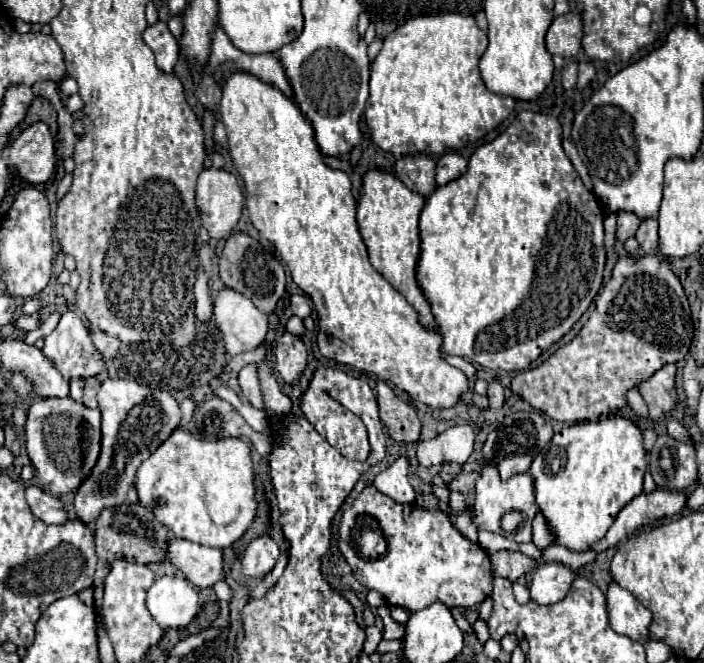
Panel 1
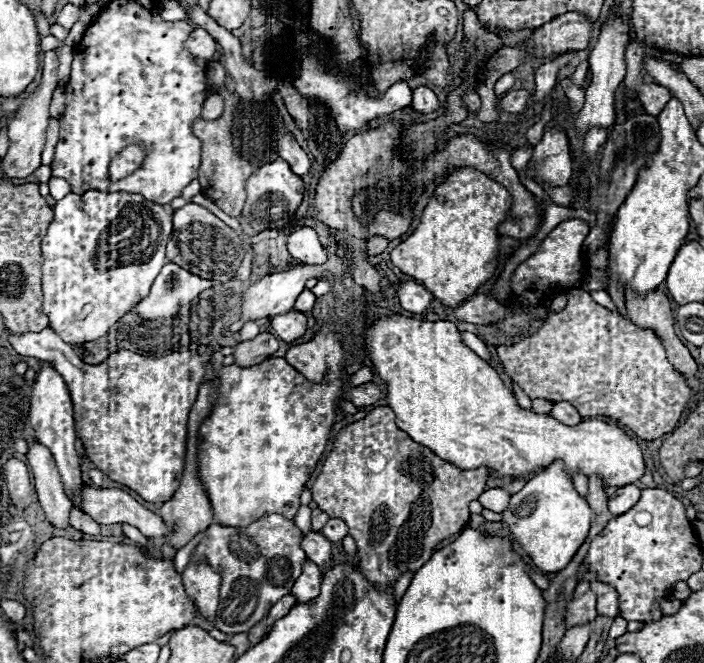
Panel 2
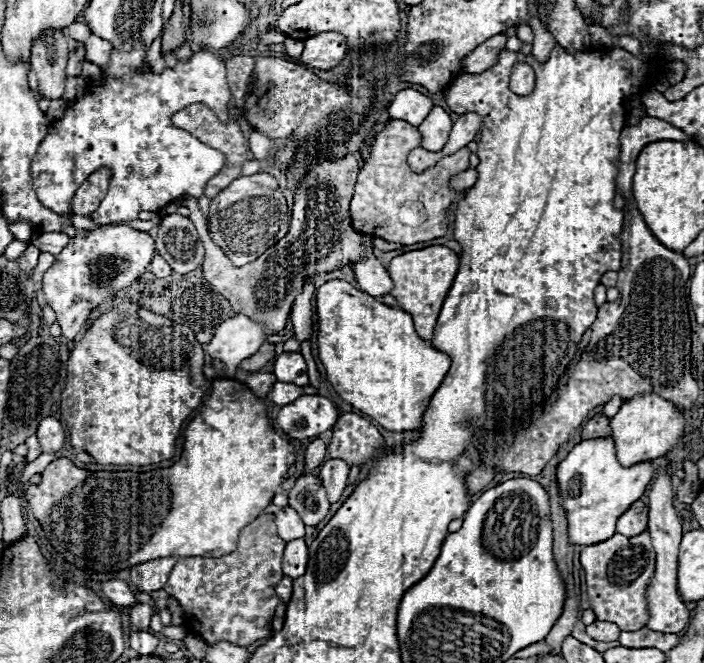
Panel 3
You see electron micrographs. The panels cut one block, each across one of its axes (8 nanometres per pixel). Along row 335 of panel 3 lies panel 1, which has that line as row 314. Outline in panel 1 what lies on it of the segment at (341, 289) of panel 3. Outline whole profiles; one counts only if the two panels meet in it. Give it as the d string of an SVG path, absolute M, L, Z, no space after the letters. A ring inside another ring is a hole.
M238 70L238 72L230 74L226 78L226 82L224 82L222 102L220 102L220 116L222 116L222 122L226 126L226 134L228 134L228 154L230 154L232 162L234 162L238 174L244 178L244 186L246 186L246 208L248 208L248 216L250 216L254 228L260 232L262 238L266 238L266 240L270 240L274 244L274 248L280 254L282 262L288 266L288 270L292 274L292 280L314 302L314 308L316 308L316 314L318 314L318 324L320 324L320 330L318 330L318 348L320 348L320 354L326 356L326 358L330 358L330 360L336 360L340 364L346 364L346 366L364 370L368 374L376 374L380 380L392 382L394 386L406 390L410 394L410 398L414 398L418 402L424 402L424 404L428 404L432 408L448 408L448 406L454 406L456 400L460 398L460 394L464 394L468 390L468 378L464 376L464 372L460 372L458 368L454 368L454 366L450 366L448 362L442 360L442 352L440 352L442 336L438 332L424 330L418 324L416 310L406 302L406 298L398 290L394 290L392 284L380 272L376 272L372 268L372 264L368 260L366 244L364 244L364 240L360 236L358 222L356 222L356 200L352 196L352 180L350 180L350 174L348 172L342 172L342 170L334 170L334 168L330 168L324 162L324 154L320 152L320 148L316 144L314 128L312 128L310 120L302 114L302 110L290 98L286 98L280 90L276 90L272 84L266 84L264 80L260 80L258 76L254 76L250 72Z

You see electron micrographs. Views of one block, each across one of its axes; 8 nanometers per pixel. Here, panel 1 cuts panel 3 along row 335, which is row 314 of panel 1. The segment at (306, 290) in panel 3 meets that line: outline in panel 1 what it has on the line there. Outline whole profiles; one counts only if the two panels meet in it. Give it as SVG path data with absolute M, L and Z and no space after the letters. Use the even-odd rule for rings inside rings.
M294 294L294 296L290 298L290 308L292 308L292 312L294 312L296 316L300 316L300 318L306 318L306 316L312 314L308 298L306 298L306 296L300 296L300 294Z

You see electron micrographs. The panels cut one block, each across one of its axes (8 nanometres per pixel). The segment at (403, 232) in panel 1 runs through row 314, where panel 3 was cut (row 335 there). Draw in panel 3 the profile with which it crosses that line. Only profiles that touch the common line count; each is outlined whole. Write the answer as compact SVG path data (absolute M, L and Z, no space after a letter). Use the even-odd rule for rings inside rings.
M428 246L424 250L414 250L414 252L406 252L392 258L388 272L394 280L392 294L396 296L398 306L404 312L412 314L418 336L424 340L430 340L434 334L434 324L438 320L442 302L458 272L458 254L450 250L448 246Z

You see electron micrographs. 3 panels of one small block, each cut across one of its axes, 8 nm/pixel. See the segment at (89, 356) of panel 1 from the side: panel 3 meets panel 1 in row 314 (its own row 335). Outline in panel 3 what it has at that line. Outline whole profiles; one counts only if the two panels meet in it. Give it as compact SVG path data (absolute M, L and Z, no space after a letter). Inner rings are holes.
M104 224L94 230L86 230L82 236L72 236L68 246L64 246L42 278L42 290L48 306L56 312L62 336L66 340L76 340L92 310L140 280L154 254L154 238L148 232L126 224ZM110 280L114 280L114 284L104 284Z

